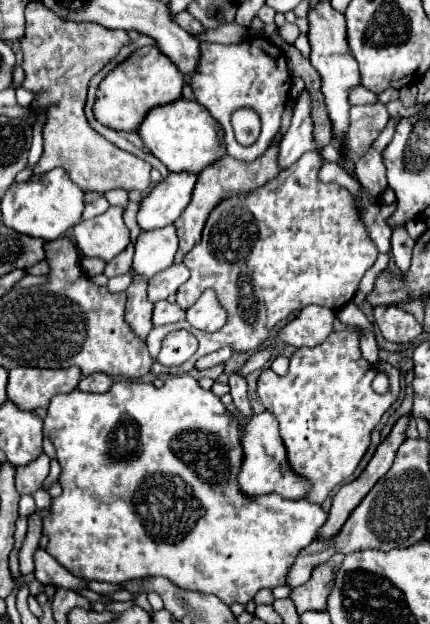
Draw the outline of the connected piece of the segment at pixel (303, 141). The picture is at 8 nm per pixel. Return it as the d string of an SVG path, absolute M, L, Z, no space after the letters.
M306 89L299 94L296 100L293 122L285 138L281 140L281 152L279 152L279 164L281 170L289 168L293 162L297 162L305 152L319 150L313 140L313 120L311 118L311 99Z

